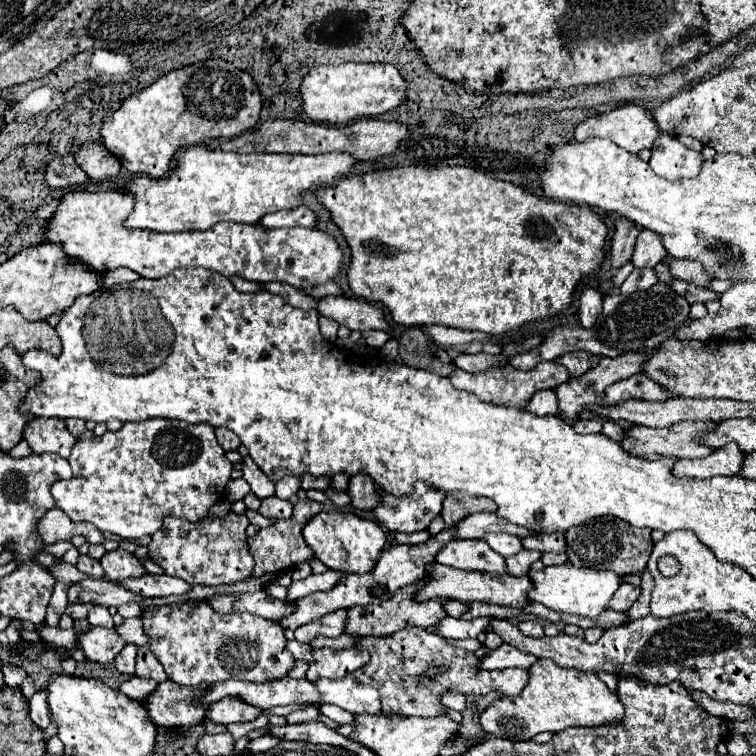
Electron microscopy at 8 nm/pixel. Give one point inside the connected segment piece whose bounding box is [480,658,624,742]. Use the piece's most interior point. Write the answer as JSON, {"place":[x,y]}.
{"place":[556,698]}

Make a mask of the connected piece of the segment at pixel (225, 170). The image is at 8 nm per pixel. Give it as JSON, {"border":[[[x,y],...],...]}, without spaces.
{"border":[[[190,146],[176,154],[178,166],[168,178],[148,178],[138,176],[128,182],[124,192],[132,192],[136,196],[136,204],[132,214],[128,216],[128,228],[146,228],[156,232],[184,232],[184,230],[208,230],[220,220],[230,222],[252,222],[256,224],[260,218],[272,212],[290,210],[300,206],[300,196],[314,186],[334,184],[340,178],[352,174],[352,168],[360,162],[352,154],[236,154],[222,150],[208,150],[206,146]]]}

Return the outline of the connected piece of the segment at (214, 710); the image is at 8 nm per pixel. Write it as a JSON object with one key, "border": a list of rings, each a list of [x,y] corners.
{"border":[[[226,696],[224,700],[216,702],[208,710],[208,720],[216,724],[232,724],[232,722],[252,722],[260,716],[260,708],[246,704],[242,698]]]}

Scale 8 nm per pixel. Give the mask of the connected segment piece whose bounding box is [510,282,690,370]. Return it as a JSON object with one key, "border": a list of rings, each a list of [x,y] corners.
{"border":[[[662,282],[654,284],[650,290],[642,290],[632,296],[610,294],[610,296],[604,296],[604,312],[600,314],[596,328],[592,328],[592,330],[586,330],[582,326],[556,328],[552,334],[548,334],[548,338],[538,348],[534,348],[526,354],[518,354],[518,356],[510,358],[510,362],[518,370],[532,370],[540,362],[550,362],[550,360],[558,358],[562,352],[576,352],[576,350],[584,350],[584,352],[590,352],[590,354],[602,356],[602,358],[604,356],[616,358],[628,350],[640,348],[652,336],[658,336],[666,330],[678,330],[682,326],[682,322],[688,318],[688,314],[690,314],[688,300],[682,298],[680,294],[676,294],[668,284],[662,284]]]}

